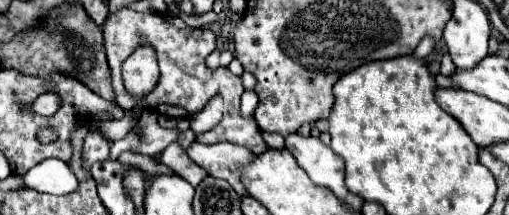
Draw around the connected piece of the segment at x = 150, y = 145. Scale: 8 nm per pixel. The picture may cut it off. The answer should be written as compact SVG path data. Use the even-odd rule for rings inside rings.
M148 111L142 117L144 119L140 119L140 127L138 127L140 135L136 131L130 131L122 141L116 141L110 149L110 159L116 159L122 151L134 151L134 153L154 157L170 143L178 143L178 137L182 133L180 129L160 127L156 121L158 115L154 111Z

